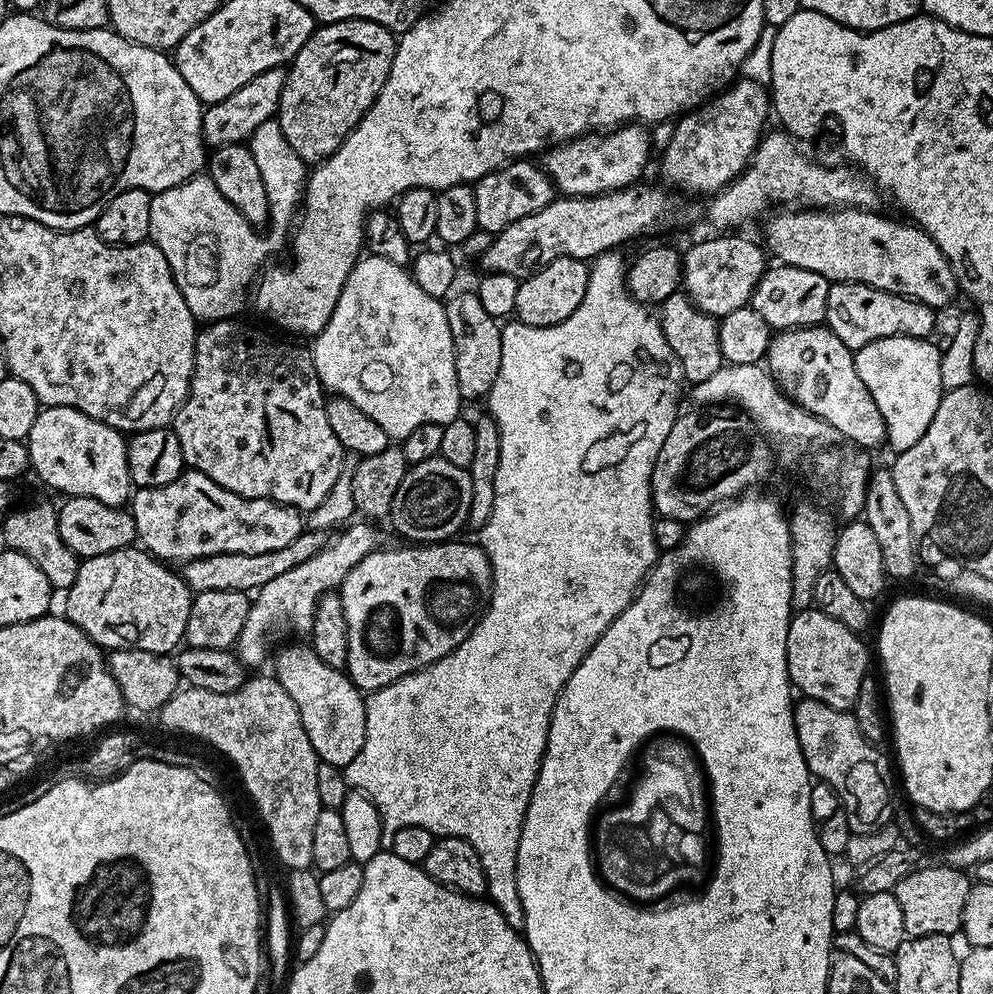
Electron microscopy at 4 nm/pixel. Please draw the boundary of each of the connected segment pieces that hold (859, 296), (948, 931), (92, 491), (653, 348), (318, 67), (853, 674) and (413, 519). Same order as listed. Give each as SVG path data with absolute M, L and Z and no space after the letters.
M833 283L828 289L826 302L826 324L848 348L853 350L866 346L878 338L891 336L931 337L937 313L917 300L911 300L886 290L871 288L865 284Z
M943 862L932 864L929 868L919 868L909 872L906 878L902 878L895 890L898 906L902 906L902 918L906 921L907 935L913 937L942 934L955 937L964 923L966 898L973 886L969 873L951 868Z
M44 406L34 418L34 426L30 426L30 434L26 441L26 460L31 471L33 468L40 475L42 483L64 492L65 497L85 496L86 498L94 498L106 506L119 508L129 503L134 491L130 470L126 462L127 449L125 433L120 429L111 428L110 425L98 422L73 408Z
M616 250L603 252L591 261L588 289L578 310L574 310L570 318L545 328L526 326L519 322L508 322L512 324L505 323L501 327L502 366L486 397L489 408L487 411L498 426L500 457L498 474L494 474L494 510L486 526L478 532L478 543L492 563L492 596L488 600L488 610L476 623L472 633L450 654L438 658L433 664L427 664L417 672L390 682L390 686L367 693L364 702L365 744L358 756L342 769L349 789L356 791L357 788L361 792L359 795L377 808L383 821L385 837L391 838L402 826L426 826L426 830L433 832L437 838L457 836L470 842L470 846L478 850L478 858L482 858L482 870L486 870L487 899L496 905L502 918L506 918L506 922L510 922L510 926L518 930L526 926L526 910L522 910L522 898L518 898L516 881L518 842L546 750L552 711L570 674L574 674L584 655L596 645L610 622L614 622L614 618L618 618L618 614L626 610L633 596L640 591L648 571L657 562L658 549L652 529L652 471L658 458L658 450L662 450L662 442L666 442L666 434L670 434L670 426L674 426L676 417L681 415L680 395L683 392L685 395L686 392L684 371L674 350L670 350L666 336L662 334L659 319L653 313L651 316L648 313L651 311L626 291L626 260L620 254Z
M343 20L317 27L302 50L298 50L291 60L284 78L284 88L278 97L282 134L286 134L286 142L290 142L298 158L305 162L319 162L336 153L338 146L342 146L344 139L356 129L357 122L378 98L390 74L397 43L397 37L386 26L369 20Z
M814 606L797 611L795 615L793 615L790 626L788 627L788 633L786 634L788 679L792 681L793 685L795 685L795 687L799 689L799 691L801 688L801 690L804 691L803 695L809 700L817 700L818 702L822 702L823 704L825 704L826 706L830 706L831 708L839 708L841 710L851 709L853 705L855 705L856 699L858 698L858 690L862 686L862 678L869 675L870 672L870 668L868 668L868 652L866 649L864 649L864 644L860 640L863 639L861 639L861 637L857 635L857 633L846 630L846 626L842 626L842 622L838 622L837 620L835 620L835 618L830 618L830 614L822 614Z
M442 459L427 460L411 465L402 478L402 486L398 486L398 494L394 494L394 506L390 513L390 521L405 536L408 542L447 542L457 535L456 532L468 523L470 502L472 501L472 479L466 468L450 466L450 462Z

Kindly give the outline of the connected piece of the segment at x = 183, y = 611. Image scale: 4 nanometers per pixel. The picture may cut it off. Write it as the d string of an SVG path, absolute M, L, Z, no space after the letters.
M140 546L81 559L78 578L74 578L74 586L66 590L65 596L68 597L64 600L63 615L95 644L99 644L101 649L137 648L147 652L171 653L171 648L179 649L184 640L186 618L190 618L194 593L179 571L171 572L168 568L171 567L167 563L161 562Z

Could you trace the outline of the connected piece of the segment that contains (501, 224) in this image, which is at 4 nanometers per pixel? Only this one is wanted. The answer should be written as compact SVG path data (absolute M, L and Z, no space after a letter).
M531 159L514 160L503 168L496 168L482 179L475 181L472 193L478 213L478 229L493 234L506 230L510 222L518 222L518 218L526 218L542 206L546 206L554 198L554 185L548 173L539 163Z

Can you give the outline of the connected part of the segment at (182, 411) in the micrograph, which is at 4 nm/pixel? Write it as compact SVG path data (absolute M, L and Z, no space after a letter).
M239 319L214 320L205 323L196 333L196 345L194 346L194 370L192 381L188 387L188 396L176 410L174 417L174 431L178 434L178 442L182 446L185 465L193 472L206 474L218 486L230 490L239 496L245 496L251 500L273 500L279 504L285 504L297 510L311 510L330 494L334 482L338 481L339 472L343 468L345 450L334 438L334 430L330 430L330 422L326 418L326 392L322 387L318 374L314 370L311 351L307 347L299 348L296 344L283 344L256 328L247 328L239 324Z

